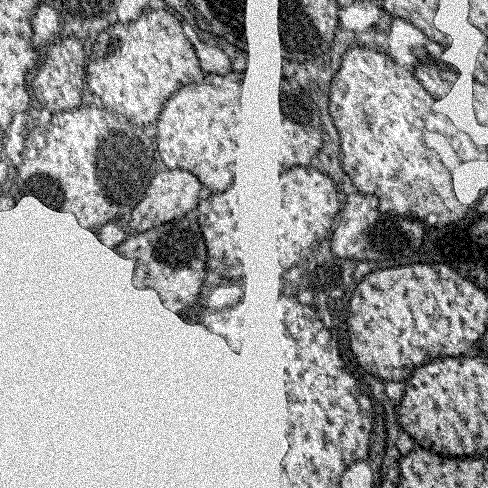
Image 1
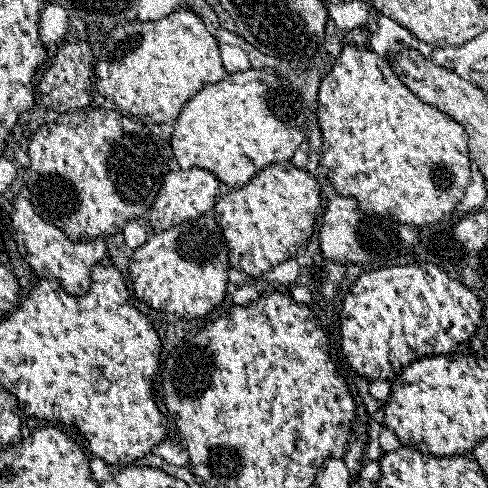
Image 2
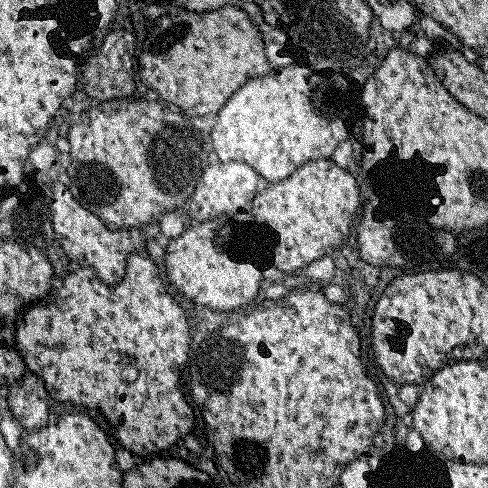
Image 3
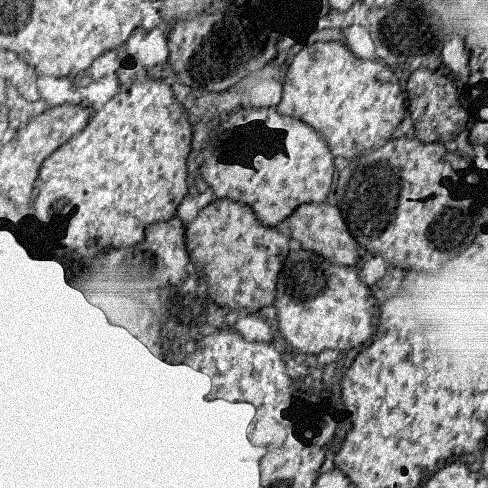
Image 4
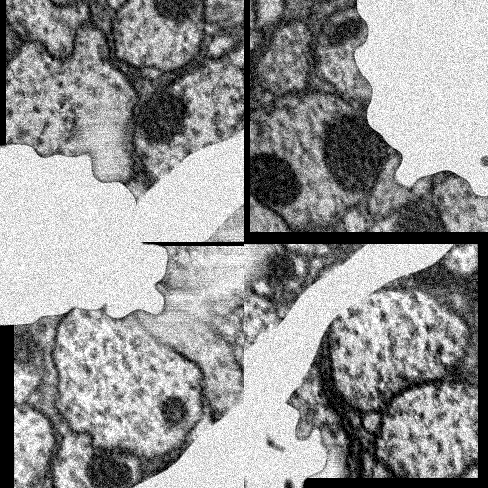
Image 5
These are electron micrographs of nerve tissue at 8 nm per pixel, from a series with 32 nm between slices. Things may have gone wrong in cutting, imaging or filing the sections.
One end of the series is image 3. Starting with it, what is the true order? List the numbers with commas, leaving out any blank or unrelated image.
3, 2, 5, 1, 4

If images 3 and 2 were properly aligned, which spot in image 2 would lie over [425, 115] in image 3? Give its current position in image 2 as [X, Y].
[383, 111]

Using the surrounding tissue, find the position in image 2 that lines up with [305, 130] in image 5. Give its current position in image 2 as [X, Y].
[86, 146]

